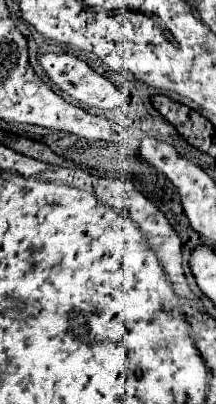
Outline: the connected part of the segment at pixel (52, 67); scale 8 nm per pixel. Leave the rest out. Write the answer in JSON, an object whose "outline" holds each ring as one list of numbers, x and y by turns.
{"outline":[[44,54,40,58,40,64,44,72,50,76,54,84,58,84,60,90,64,90,68,96,72,96,80,106,84,108,100,108,100,110,114,110,124,104,128,104,128,96,122,94,110,80,102,78,98,72,94,72,86,62,70,56,70,54]]}

